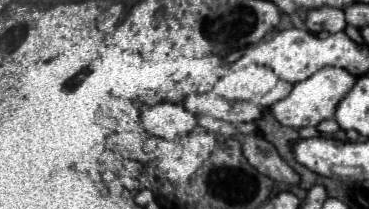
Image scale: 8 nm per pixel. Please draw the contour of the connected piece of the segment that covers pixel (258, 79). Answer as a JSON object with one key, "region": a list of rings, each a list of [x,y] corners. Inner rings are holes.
{"region":[[[246,66],[234,70],[214,84],[214,92],[226,100],[258,100],[270,92],[278,82],[278,76],[266,66]]]}

